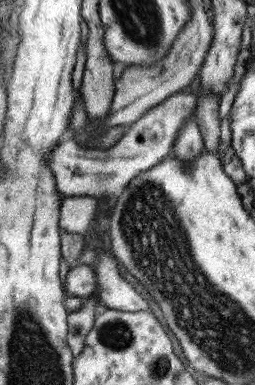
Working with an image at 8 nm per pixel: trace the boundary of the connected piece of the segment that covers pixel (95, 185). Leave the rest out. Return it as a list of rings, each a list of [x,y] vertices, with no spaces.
[[[172,94],[143,113],[133,124],[126,125],[119,141],[105,151],[82,149],[72,137],[64,138],[51,148],[47,156],[47,166],[51,169],[56,191],[65,197],[89,195],[97,198],[105,195],[116,198],[131,178],[172,154],[177,130],[187,119],[195,118],[195,109],[195,95]]]

